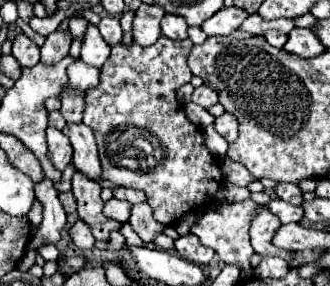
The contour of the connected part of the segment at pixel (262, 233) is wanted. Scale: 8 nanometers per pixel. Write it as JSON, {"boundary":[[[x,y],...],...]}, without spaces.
{"boundary":[[[261,207],[261,209],[257,211],[257,217],[255,217],[253,223],[251,223],[251,231],[249,231],[249,235],[251,235],[251,245],[253,245],[255,253],[261,255],[261,257],[265,257],[265,255],[277,255],[277,257],[285,259],[287,263],[291,263],[295,251],[279,249],[279,247],[275,247],[275,245],[271,243],[275,231],[277,231],[279,227],[281,227],[281,221],[279,221],[267,207]]]}

